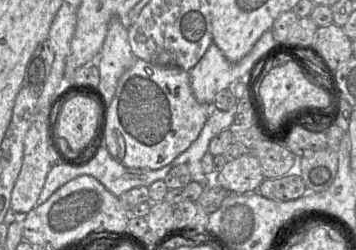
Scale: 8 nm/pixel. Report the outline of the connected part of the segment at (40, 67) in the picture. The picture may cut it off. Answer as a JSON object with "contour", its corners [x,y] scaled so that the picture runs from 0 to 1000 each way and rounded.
{"contour":[[[140,160],[112,172],[76,256],[62,348],[81,356],[98,384],[112,384],[140,300],[152,228]]]}

